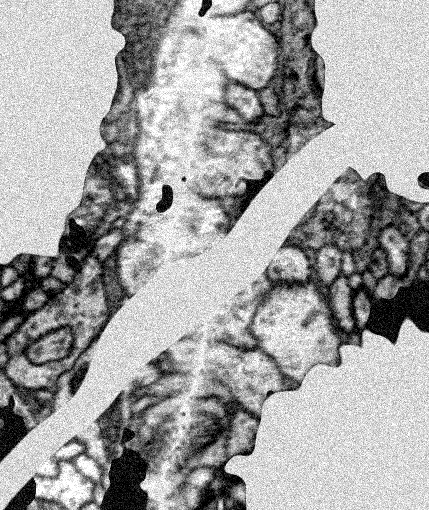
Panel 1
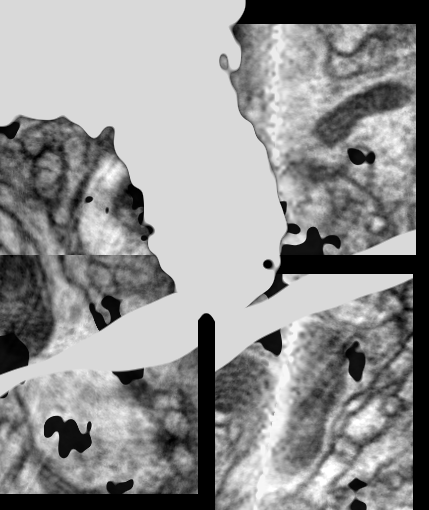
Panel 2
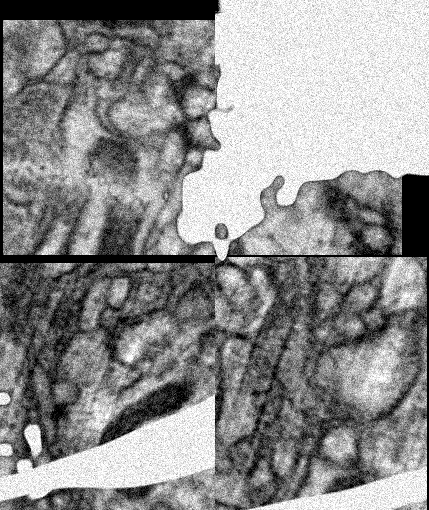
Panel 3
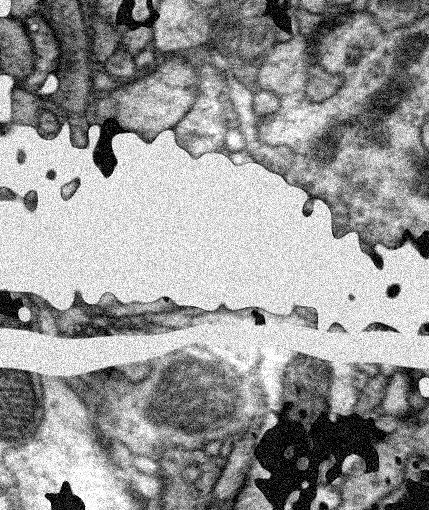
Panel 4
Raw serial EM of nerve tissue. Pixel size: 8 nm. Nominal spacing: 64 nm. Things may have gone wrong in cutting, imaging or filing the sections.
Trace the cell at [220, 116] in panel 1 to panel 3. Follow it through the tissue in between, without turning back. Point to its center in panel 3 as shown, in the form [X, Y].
[346, 324]

